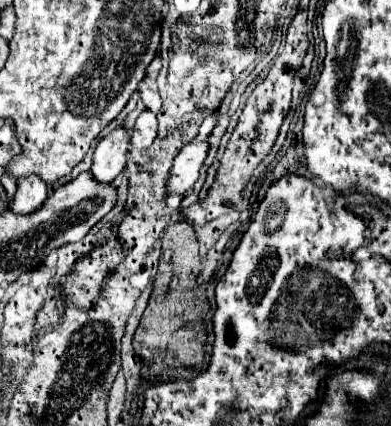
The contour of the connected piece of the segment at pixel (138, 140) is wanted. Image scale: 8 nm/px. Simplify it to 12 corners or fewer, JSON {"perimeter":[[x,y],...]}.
{"perimeter":[[145,110],[135,122],[131,146],[149,148],[157,138],[157,118]]}

